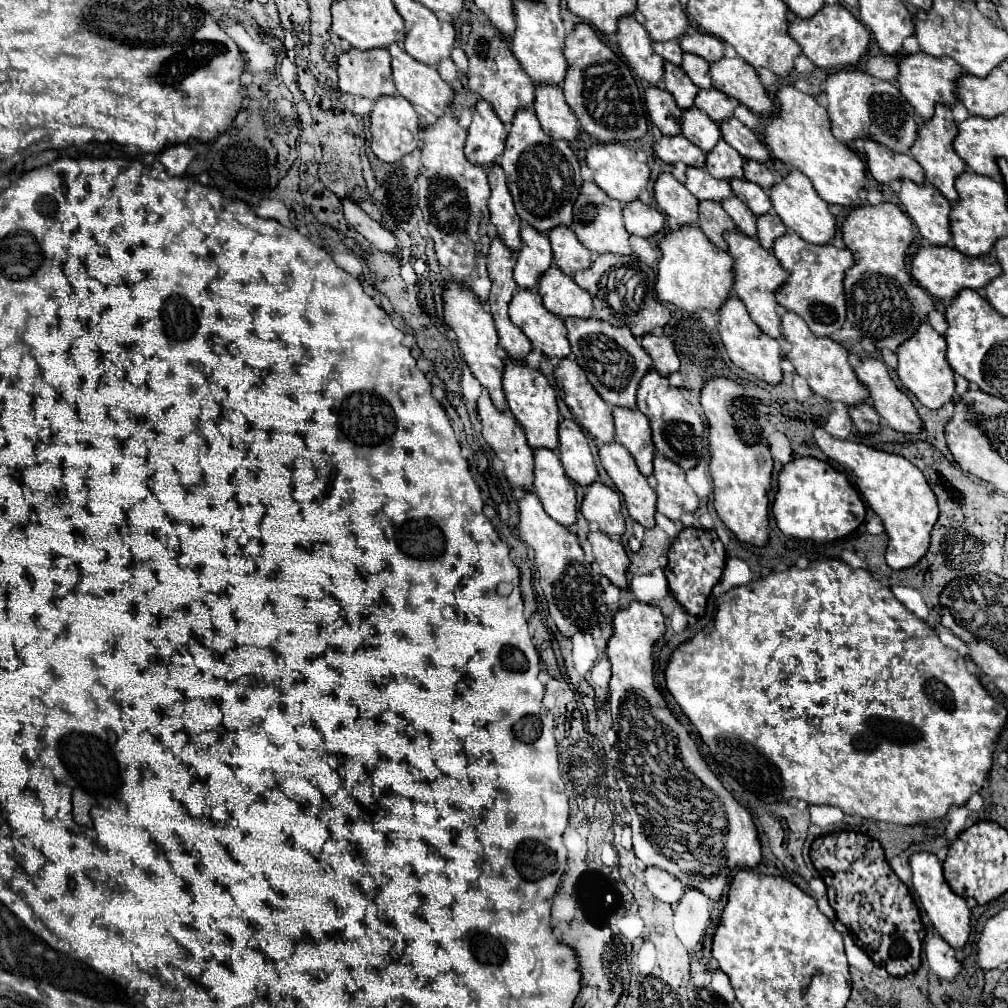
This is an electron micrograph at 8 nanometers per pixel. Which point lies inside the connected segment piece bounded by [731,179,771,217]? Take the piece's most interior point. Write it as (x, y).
(753, 195)

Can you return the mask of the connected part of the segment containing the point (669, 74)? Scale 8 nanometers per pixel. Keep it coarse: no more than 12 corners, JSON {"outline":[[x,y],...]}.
{"outline":[[665,63],[665,89],[679,109],[691,109],[699,89],[687,73]]}

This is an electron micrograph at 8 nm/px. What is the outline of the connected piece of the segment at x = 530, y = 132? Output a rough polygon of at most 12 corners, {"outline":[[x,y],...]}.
{"outline":[[517,111],[499,165],[517,215],[571,227],[583,185],[565,141]]}

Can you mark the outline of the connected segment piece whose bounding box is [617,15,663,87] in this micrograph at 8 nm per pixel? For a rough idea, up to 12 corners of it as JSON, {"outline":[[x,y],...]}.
{"outline":[[635,17],[619,21],[619,49],[639,79],[657,87],[663,61]]}

